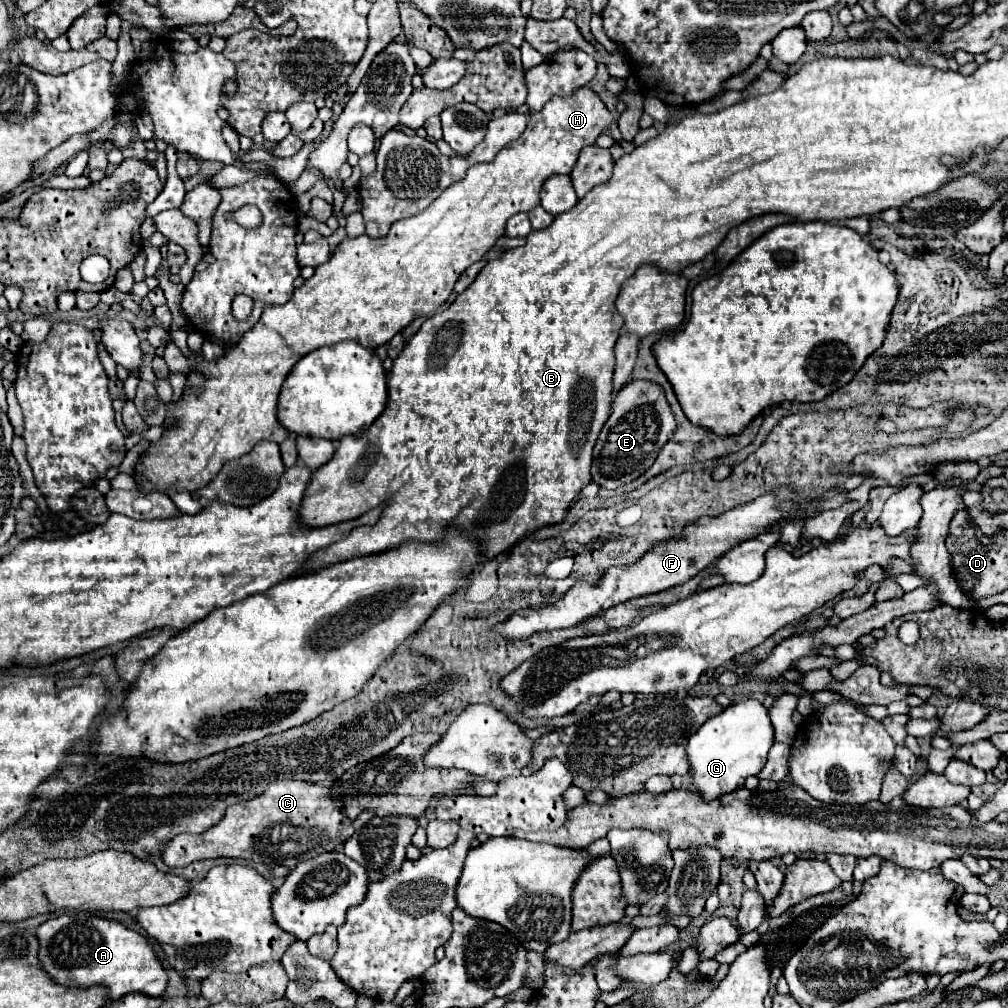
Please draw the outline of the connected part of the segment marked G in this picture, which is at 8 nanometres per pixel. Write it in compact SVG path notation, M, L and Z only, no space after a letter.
M756 699L728 705L720 715L708 719L688 741L688 759L694 787L704 801L732 793L742 787L746 777L758 775L774 743L774 727L766 707Z

